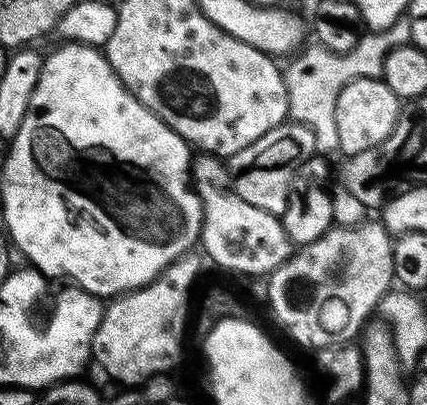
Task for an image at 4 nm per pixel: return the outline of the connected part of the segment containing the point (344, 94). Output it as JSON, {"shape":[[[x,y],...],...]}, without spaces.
{"shape":[[[379,76],[356,77],[348,81],[337,97],[334,120],[338,123],[339,152],[345,158],[378,147],[394,131],[400,117],[402,99]]]}

